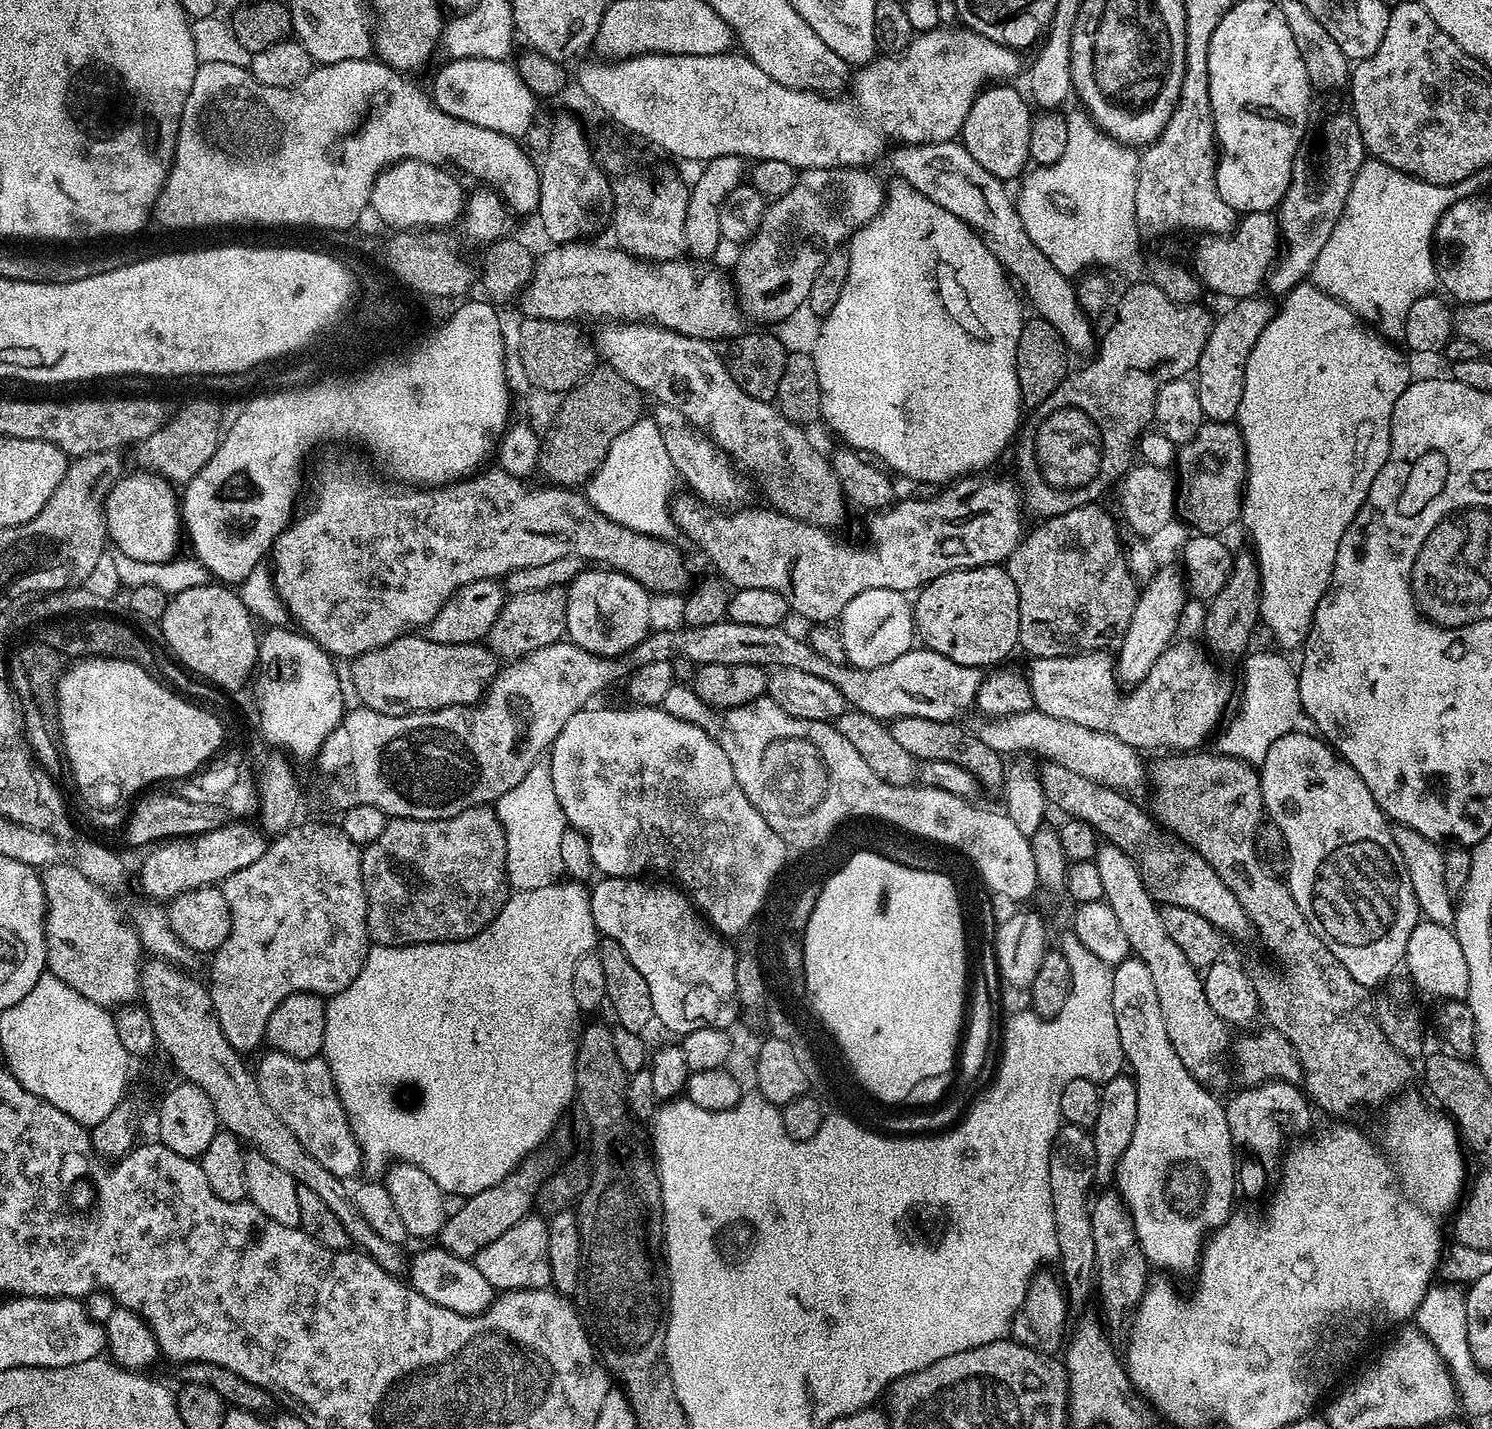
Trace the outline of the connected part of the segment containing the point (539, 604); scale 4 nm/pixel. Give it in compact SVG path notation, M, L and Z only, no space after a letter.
M567 587L551 588L550 590L534 590L517 596L509 595L504 601L502 610L494 626L486 637L487 647L491 648L497 657L512 662L522 658L542 646L559 644L565 639Z

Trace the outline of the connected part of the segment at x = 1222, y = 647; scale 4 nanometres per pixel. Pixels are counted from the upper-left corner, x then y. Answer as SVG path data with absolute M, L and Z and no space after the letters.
M1237 551L1232 562L1232 573L1230 578L1226 578L1226 586L1218 590L1218 594L1213 600L1207 601L1204 612L1204 640L1202 644L1213 657L1221 656L1224 660L1232 660L1235 656L1243 657L1249 651L1248 643L1252 640L1252 631L1260 620L1260 567L1256 564L1255 555L1251 551Z

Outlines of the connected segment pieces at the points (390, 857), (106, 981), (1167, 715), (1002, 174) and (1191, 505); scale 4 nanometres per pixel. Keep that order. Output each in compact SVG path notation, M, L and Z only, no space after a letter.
M492 806L467 808L462 814L445 820L389 819L386 830L361 851L360 865L368 899L368 938L372 944L410 946L463 942L490 926L510 895L504 871L506 836Z
M64 863L48 865L40 877L46 898L47 971L98 1006L115 1010L131 1005L140 994L142 947L137 929L107 891L84 877L71 863Z
M1173 643L1150 666L1144 681L1129 691L1132 692L1129 696L1120 696L1122 688L1116 678L1114 660L1107 656L1107 651L1029 659L1026 679L1035 711L1076 722L1090 730L1108 732L1137 750L1168 748L1164 750L1187 754L1199 749L1203 745L1200 743L1221 727L1224 711L1232 700L1231 682L1208 665L1205 649L1196 644Z
M1008 86L985 87L977 96L970 106L970 114L966 114L962 143L970 158L974 158L974 162L978 162L982 170L990 170L990 174L994 174L999 180L1011 182L1030 164L1028 151L1034 112L1028 109L1029 101L1024 92L1022 94L1016 88L1004 87Z
M1207 421L1190 443L1179 447L1176 457L1178 504L1201 535L1223 535L1243 513L1247 476L1245 444L1239 427L1229 421Z

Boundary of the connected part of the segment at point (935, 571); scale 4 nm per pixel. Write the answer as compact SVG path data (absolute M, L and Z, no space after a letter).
M969 474L962 476L951 481L947 487L940 490L945 490L945 492L940 492L937 496L928 496L925 500L897 499L891 506L873 511L871 515L869 515L872 517L868 520L868 545L866 545L865 548L859 548L856 544L847 544L846 541L839 540L836 534L833 534L827 528L817 528L815 524L810 524L803 520L796 520L792 516L785 516L783 512L777 510L768 509L769 511L759 511L756 508L752 508L753 506L745 506L739 510L721 510L711 506L711 504L703 502L703 500L695 494L687 494L688 496L682 497L680 501L678 501L679 499L675 501L674 519L679 535L681 537L684 535L690 543L697 544L697 546L712 559L713 566L717 568L713 569L715 569L733 589L774 590L774 594L782 594L782 598L786 598L789 609L791 609L795 615L797 612L798 615L805 616L806 619L812 620L808 622L826 624L840 617L846 608L846 604L853 601L862 591L883 588L885 590L896 590L905 594L912 594L923 588L925 584L930 583L934 578L938 578L942 574L950 574L959 568L981 568L982 566L990 566L991 564L1003 565L1008 557L1014 554L1014 550L1020 545L1020 541L1023 540L1026 535L1026 529L1024 529L1025 513L1022 511L1022 493L1011 479L1008 481L1003 480L1000 476L988 475L992 474Z

